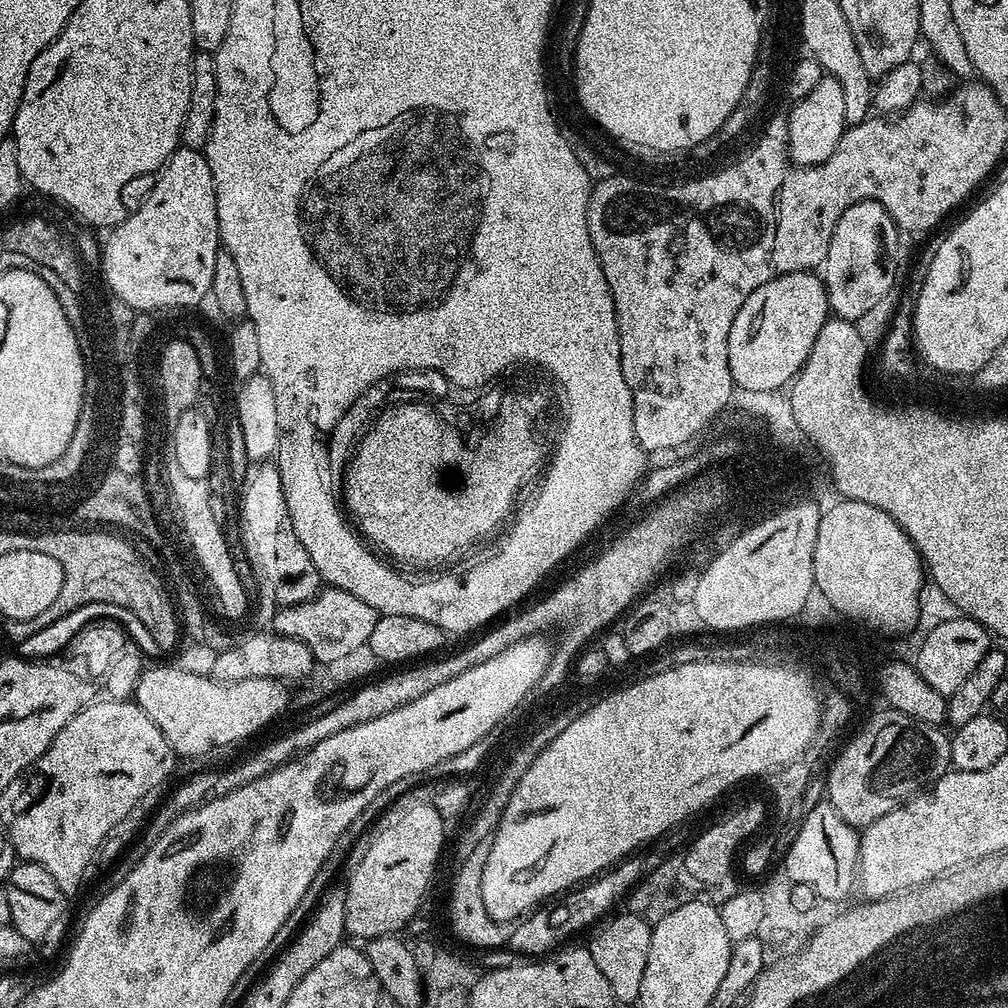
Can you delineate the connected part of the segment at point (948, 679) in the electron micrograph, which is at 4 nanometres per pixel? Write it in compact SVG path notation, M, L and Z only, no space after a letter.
M956 614L953 620L944 620L936 624L928 632L928 637L920 644L920 653L914 659L914 667L934 686L934 690L941 692L945 698L951 696L970 674L982 662L982 658L990 650L990 633L984 625L980 624L970 616Z

